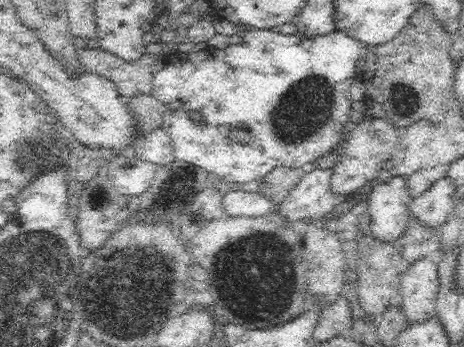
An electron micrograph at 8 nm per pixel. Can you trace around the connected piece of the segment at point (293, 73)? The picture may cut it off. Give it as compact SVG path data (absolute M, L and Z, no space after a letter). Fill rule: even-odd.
M293 27L286 29L275 30L250 30L243 34L244 43L231 44L225 49L211 49L211 53L207 51L199 51L199 53L191 53L191 55L169 55L167 57L167 67L155 75L152 83L151 94L165 105L163 109L163 123L162 126L169 132L171 141L174 145L174 157L177 160L183 160L198 166L205 168L211 178L220 179L226 183L239 182L245 184L253 180L263 181L263 177L271 171L271 168L276 165L288 165L301 168L304 163L309 161L315 162L317 159L327 155L331 150L339 148L341 140L344 135L341 133L344 126L350 126L350 116L352 113L353 97L351 94L351 84L353 80L360 74L361 68L359 66L359 59L363 58L365 49L365 42L356 38L353 34L349 34L348 31L336 29L328 34L305 34ZM189 111L195 111L202 115L205 122L204 124L198 124L197 121L191 119ZM235 127L241 127L245 129L247 135L251 135L249 139L241 141L239 137L233 137L229 139L229 133L233 133Z

